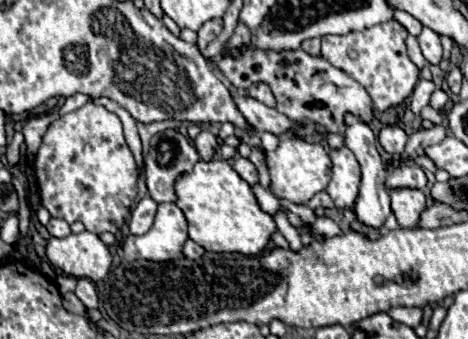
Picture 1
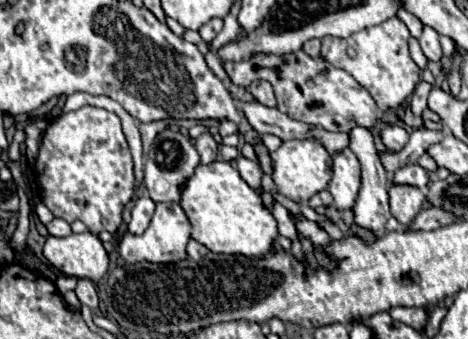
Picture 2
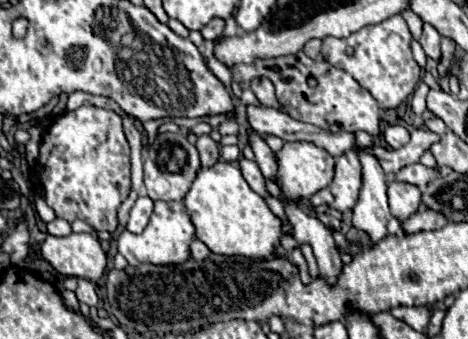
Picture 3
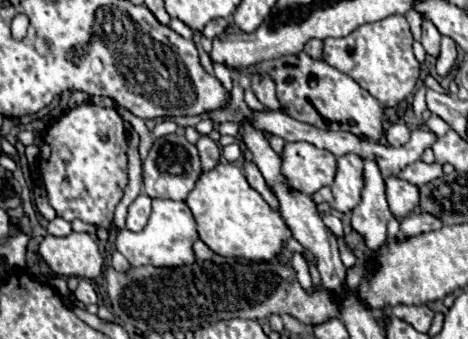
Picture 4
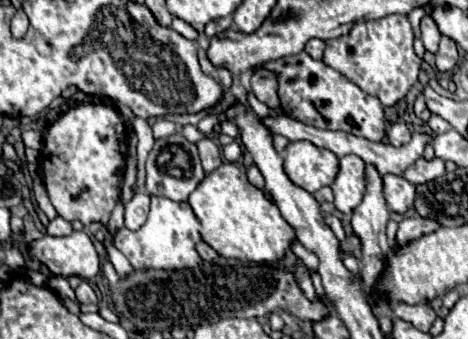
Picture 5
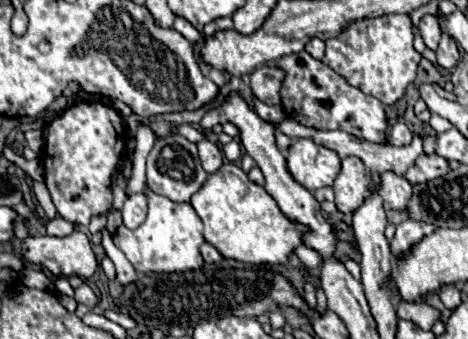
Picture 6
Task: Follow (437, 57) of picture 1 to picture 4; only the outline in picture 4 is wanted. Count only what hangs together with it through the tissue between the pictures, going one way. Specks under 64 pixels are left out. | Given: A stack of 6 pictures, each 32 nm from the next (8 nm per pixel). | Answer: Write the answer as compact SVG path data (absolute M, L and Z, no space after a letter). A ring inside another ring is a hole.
M422 20L422 46L426 48L428 54L432 56L438 56L438 50L440 50L440 32L438 28L430 22L430 20Z

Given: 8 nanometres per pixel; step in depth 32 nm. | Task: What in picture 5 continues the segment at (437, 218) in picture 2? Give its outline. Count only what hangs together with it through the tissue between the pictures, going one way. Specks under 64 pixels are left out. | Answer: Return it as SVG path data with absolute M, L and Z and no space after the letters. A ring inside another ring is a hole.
M410 216L398 224L398 234L396 234L394 244L408 244L408 240L416 240L422 234L430 234L434 230L438 230L438 224L434 220Z

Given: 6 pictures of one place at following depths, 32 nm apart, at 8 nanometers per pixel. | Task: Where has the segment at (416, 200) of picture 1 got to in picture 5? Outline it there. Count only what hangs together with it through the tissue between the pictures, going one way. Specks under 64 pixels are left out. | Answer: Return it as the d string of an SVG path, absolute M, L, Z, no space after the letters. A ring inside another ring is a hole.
M388 174L388 176L382 176L382 184L384 184L384 200L388 204L388 210L392 208L391 220L400 223L406 217L415 214L414 209L410 208L412 208L416 190L408 180L404 180L402 176ZM395 212L402 212L402 214Z

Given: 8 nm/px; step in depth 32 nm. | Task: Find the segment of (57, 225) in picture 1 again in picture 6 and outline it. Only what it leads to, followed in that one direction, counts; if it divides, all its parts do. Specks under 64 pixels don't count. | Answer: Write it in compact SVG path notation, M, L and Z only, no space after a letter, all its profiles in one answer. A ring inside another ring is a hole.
M56 216L54 220L50 220L50 222L46 224L46 232L48 232L50 236L68 236L68 234L74 232L74 226L72 226L68 220L64 220L62 216Z

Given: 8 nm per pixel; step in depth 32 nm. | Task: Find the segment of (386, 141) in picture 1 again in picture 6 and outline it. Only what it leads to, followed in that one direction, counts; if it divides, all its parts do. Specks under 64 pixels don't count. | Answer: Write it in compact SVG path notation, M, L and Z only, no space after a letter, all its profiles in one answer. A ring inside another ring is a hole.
M398 122L390 128L390 134L388 134L388 142L394 144L394 146L404 146L404 144L410 144L412 142L412 132L408 130L408 126L404 122Z

